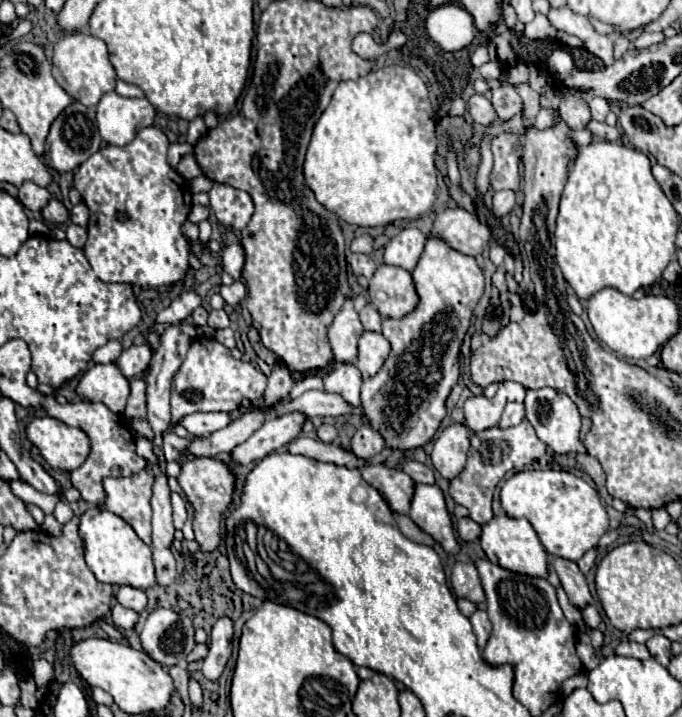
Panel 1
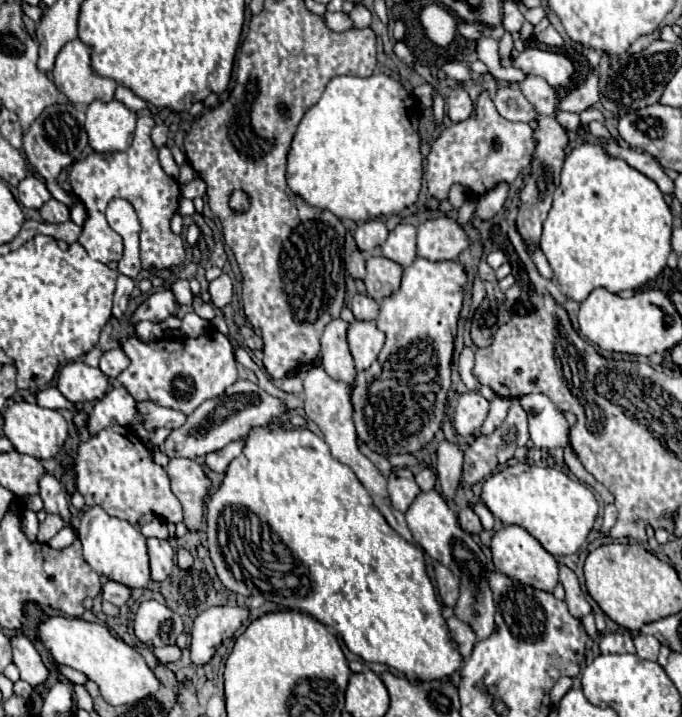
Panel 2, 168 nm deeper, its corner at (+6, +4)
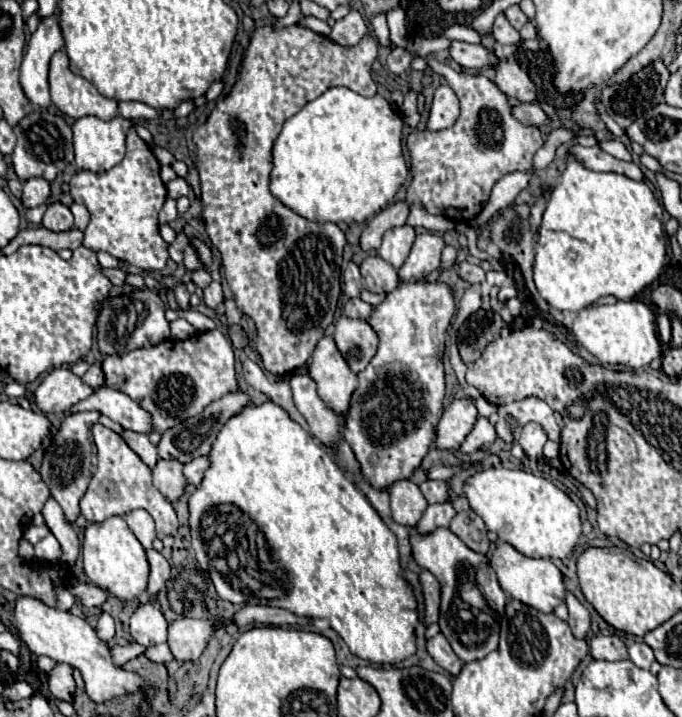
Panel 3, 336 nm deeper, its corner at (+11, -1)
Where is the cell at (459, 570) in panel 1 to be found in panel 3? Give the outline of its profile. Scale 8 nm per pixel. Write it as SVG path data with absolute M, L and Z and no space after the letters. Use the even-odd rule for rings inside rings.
M423 571L421 573L421 585L425 595L425 623L431 625L439 619L439 607L441 607L441 585L435 579L433 573Z

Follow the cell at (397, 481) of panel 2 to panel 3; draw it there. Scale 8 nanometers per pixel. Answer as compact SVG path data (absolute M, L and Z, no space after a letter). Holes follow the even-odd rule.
M409 479L395 481L389 487L389 495L391 495L393 519L401 525L407 525L407 527L417 525L417 521L421 519L421 515L427 507L427 501L421 495L419 487L415 483L411 483Z

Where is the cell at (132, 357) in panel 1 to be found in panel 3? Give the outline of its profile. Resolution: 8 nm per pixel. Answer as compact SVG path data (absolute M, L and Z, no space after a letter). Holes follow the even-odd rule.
M93 363L93 365L89 367L89 371L83 375L83 381L85 381L87 385L91 385L93 389L103 387L103 385L105 385L105 373L103 373L103 369L101 369L101 363Z

